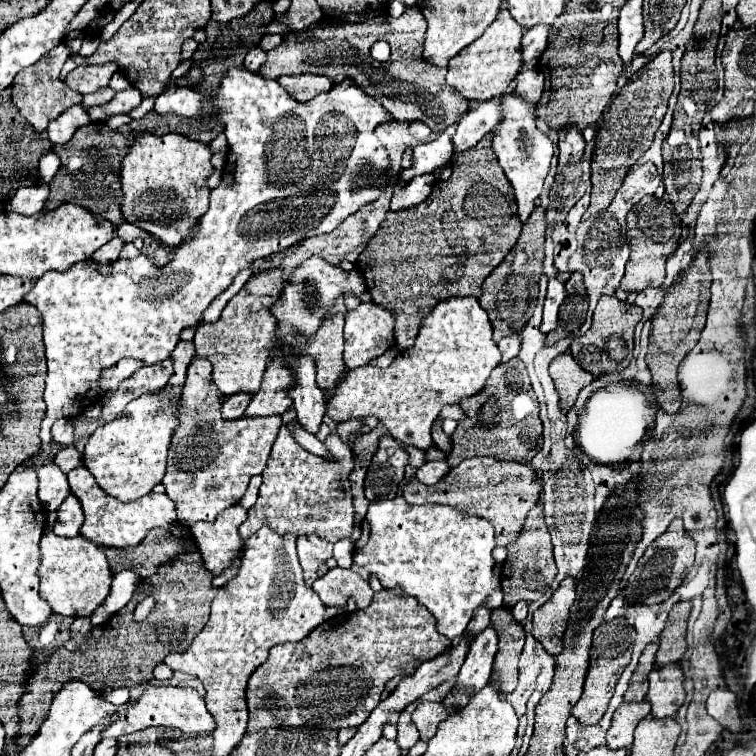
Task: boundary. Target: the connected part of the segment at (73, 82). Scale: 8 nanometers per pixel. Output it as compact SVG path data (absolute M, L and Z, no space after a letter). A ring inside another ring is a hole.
M109 62L103 66L79 66L67 76L67 86L81 92L81 94L91 94L97 92L99 88L107 86L113 72L117 72L117 64Z

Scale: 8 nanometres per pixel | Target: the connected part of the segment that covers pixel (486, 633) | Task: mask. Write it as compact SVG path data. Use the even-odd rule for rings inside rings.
M489 624L481 634L475 636L453 692L443 700L449 714L465 708L469 704L469 698L473 698L481 690L481 686L489 682L493 658L497 654L497 642L497 630L493 624Z

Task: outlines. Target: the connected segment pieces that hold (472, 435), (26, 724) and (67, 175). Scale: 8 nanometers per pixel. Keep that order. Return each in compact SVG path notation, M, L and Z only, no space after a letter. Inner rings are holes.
M519 358L493 368L483 390L463 398L459 406L465 412L465 418L457 422L457 430L453 432L453 450L447 456L451 468L475 456L493 456L497 460L529 464L541 450L543 424L539 420L539 402L531 390L527 368Z
M187 548L185 552L177 554L177 558L163 562L157 572L149 578L143 578L133 594L133 598L129 600L127 606L121 608L121 612L115 612L105 624L103 624L103 634L99 638L91 638L83 648L77 650L67 650L67 648L59 648L55 650L47 662L43 662L29 678L29 694L25 694L25 698L21 700L21 740L17 742L19 746L27 746L31 736L39 730L39 724L45 716L45 710L53 698L55 692L59 692L63 688L63 684L71 682L71 680L79 680L89 684L93 690L103 692L107 688L133 688L139 684L147 684L149 680L153 680L153 668L165 660L165 656L169 652L183 652L191 646L193 638L201 632L201 628L207 624L209 620L209 606L211 600L215 598L215 588L211 586L209 574L205 574L203 570L203 562L199 558L197 548ZM151 596L155 600L155 606L151 610L151 614L143 620L143 622L135 622L133 612L135 606L145 598Z
M95 122L79 128L69 146L55 146L53 152L61 158L61 168L49 182L51 194L45 208L55 210L61 204L77 204L119 228L125 222L121 214L121 162L129 154L129 144L129 136L111 130L105 122Z

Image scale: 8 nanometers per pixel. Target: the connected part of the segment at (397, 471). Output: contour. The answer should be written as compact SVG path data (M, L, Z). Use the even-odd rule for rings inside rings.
M385 436L379 444L377 454L365 476L365 498L369 502L391 500L397 496L397 486L403 480L403 470L407 466L409 454L401 448L397 440Z

